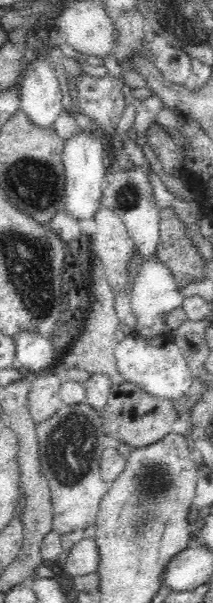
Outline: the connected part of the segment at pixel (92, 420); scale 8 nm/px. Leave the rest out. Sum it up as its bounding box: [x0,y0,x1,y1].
[36,402,111,534]

